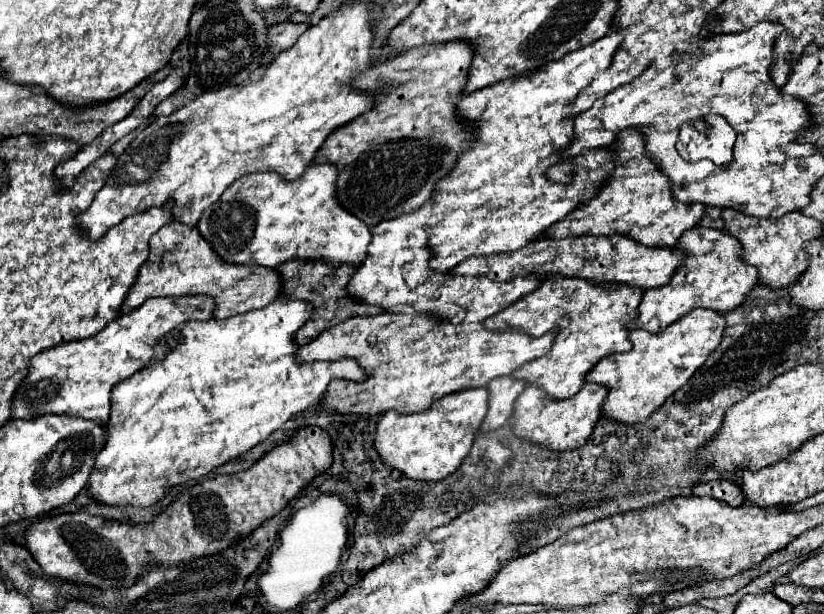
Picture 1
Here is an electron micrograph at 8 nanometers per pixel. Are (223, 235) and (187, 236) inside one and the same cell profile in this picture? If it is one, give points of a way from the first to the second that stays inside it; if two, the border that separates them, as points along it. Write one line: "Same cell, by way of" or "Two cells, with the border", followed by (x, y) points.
Two cells, with the border (196, 226), (199, 233), (202, 233), (203, 237), (209, 241), (222, 260), (276, 268)

